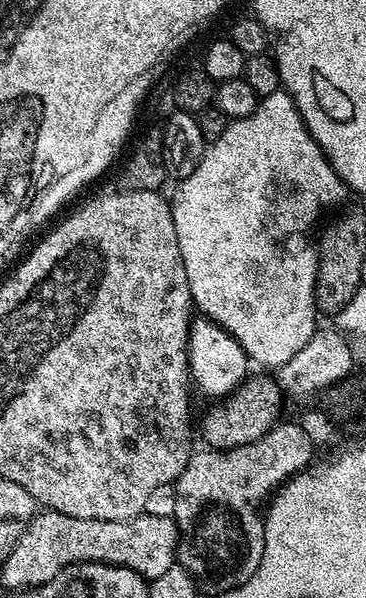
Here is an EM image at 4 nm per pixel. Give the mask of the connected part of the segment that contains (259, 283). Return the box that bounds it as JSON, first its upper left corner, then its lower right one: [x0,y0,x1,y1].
[170,88,349,368]

